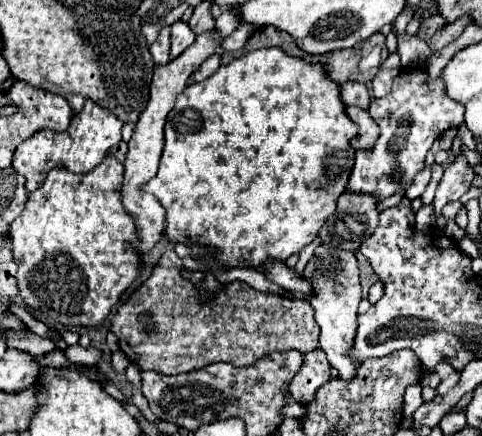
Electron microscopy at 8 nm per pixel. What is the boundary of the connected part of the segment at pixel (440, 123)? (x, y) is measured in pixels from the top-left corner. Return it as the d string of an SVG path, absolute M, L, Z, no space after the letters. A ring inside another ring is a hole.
M423 67L401 71L401 75L393 79L391 91L381 99L373 99L369 105L369 113L381 127L381 133L371 151L357 151L347 189L353 193L371 193L383 201L393 195L401 183L403 187L409 187L413 177L423 169L423 161L435 139L451 125L459 125L463 121L463 111L465 107L447 95L443 79L435 79L431 85L427 69ZM395 171L403 171L399 183L391 179Z

